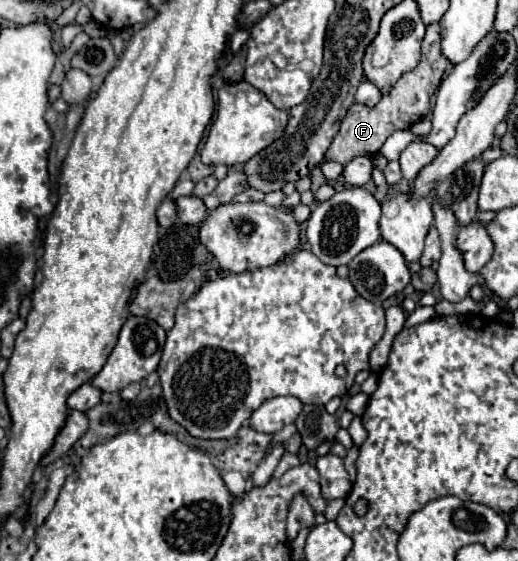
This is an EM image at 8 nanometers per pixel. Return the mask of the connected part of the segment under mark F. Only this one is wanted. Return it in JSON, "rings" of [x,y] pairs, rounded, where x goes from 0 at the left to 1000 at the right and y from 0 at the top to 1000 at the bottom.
{"rings":[[[830,43],[822,50],[822,64],[815,71],[815,103],[807,111],[807,118],[792,128],[784,128],[749,168],[741,168],[734,175],[734,182],[726,189],[695,189],[695,185],[680,185],[672,196],[672,207],[660,214],[660,225],[637,260],[637,267],[629,271],[625,285],[614,292],[622,296],[633,285],[668,292],[687,278],[710,278],[718,282],[722,275],[734,271],[737,257],[745,253],[745,246],[761,235],[761,232],[780,232],[792,228],[795,221],[803,221],[807,214],[815,214],[834,189],[834,175],[861,132],[861,125],[869,121],[869,114],[861,111],[861,103],[853,100],[849,89],[849,46],[846,43]]]}

